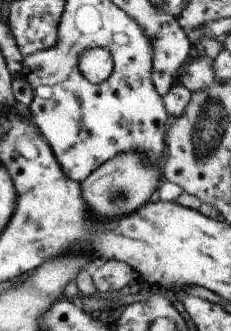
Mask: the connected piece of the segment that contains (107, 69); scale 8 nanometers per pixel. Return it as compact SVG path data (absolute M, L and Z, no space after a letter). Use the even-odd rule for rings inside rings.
M101 46L87 48L77 58L77 70L90 84L101 83L111 74L111 56Z

